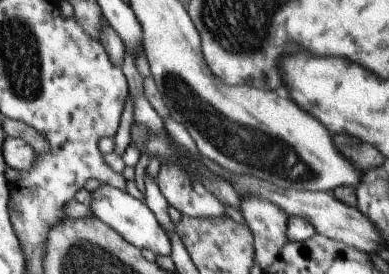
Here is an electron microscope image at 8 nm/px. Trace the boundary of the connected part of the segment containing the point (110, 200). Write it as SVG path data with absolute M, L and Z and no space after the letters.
M101 184L92 193L92 200L89 206L76 199L71 199L63 205L63 212L69 218L85 218L93 215L97 216L103 223L106 223L111 229L114 229L123 239L136 245L140 250L149 250L156 254L170 255L172 247L170 239L157 221L153 212L147 207L147 204L133 198L127 191L111 187L111 185Z

